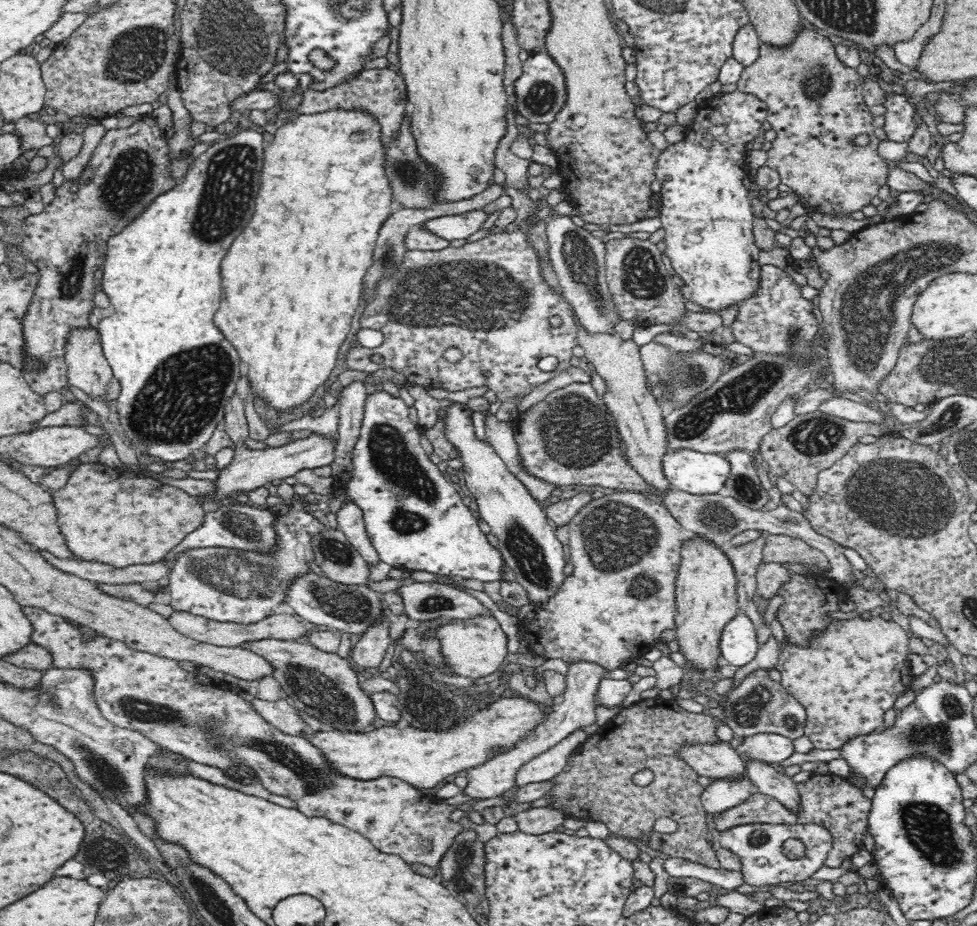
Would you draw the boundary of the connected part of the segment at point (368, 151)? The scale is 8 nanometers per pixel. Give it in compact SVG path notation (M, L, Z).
M342 109L327 110L316 114L304 114L276 126L273 142L266 144L264 149L264 170L260 176L260 192L256 196L256 212L250 220L250 226L242 230L242 234L234 240L228 254L222 260L222 302L214 316L216 326L222 330L224 338L236 348L244 366L248 366L246 378L250 390L260 400L271 406L274 411L291 411L308 402L317 388L323 385L334 370L338 352L348 336L352 316L360 304L362 278L372 264L372 250L375 250L378 230L384 220L391 216L392 190L384 174L384 146L380 142L382 133L380 123L364 113L364 111L344 111Z

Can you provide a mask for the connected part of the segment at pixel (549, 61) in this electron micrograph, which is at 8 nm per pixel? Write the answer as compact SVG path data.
M548 53L530 54L523 62L522 76L513 85L516 95L514 108L520 116L527 118L528 122L538 122L538 124L552 122L566 102L566 83L562 69Z

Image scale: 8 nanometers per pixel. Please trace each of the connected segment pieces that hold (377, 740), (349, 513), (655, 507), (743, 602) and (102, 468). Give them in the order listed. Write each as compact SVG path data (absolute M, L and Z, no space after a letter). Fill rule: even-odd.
M516 693L504 694L499 700L492 702L484 710L478 710L472 713L470 718L459 721L454 727L446 730L422 730L416 727L408 726L406 728L398 728L395 726L384 726L382 728L372 729L372 732L352 733L348 731L338 731L332 728L329 732L317 732L306 738L314 746L317 746L326 761L330 763L340 774L348 778L357 778L358 780L374 780L384 776L399 778L416 788L435 788L440 782L444 781L452 774L464 774L468 769L476 768L482 764L486 764L488 760L492 760L498 754L508 752L513 749L518 742L522 742L524 738L528 738L534 732L537 726L544 724L546 718L552 714L547 713L545 709L554 710L553 704L547 707L536 701Z
M344 503L335 515L337 528L346 535L353 548L362 555L368 567L378 564L381 560L366 534L362 510L354 503Z
M625 490L606 494L602 498L598 498L598 500L591 500L590 503L583 506L572 517L572 520L567 525L569 528L568 554L570 554L568 564L572 564L573 571L569 576L564 576L564 582L560 584L558 592L554 592L546 602L538 604L537 617L531 623L520 624L518 630L530 640L527 648L545 657L547 660L552 660L552 658L560 658L564 662L587 660L588 662L595 662L608 670L616 670L616 668L620 668L620 664L625 664L635 658L640 658L648 650L654 648L662 640L661 634L664 630L675 628L675 616L677 613L675 582L681 563L681 548L688 539L693 538L694 534L684 529L660 501L656 501L650 495L644 493Z
M766 536L744 544L726 544L721 548L730 559L734 575L736 575L737 603L740 611L748 615L755 624L758 642L764 644L770 638L770 627L762 623L762 615L756 611L752 603L752 594L757 592L757 570L763 563L763 546Z
M74 462L63 488L52 491L68 548L81 560L124 568L158 562L194 532L207 515L202 505L158 479L96 463Z

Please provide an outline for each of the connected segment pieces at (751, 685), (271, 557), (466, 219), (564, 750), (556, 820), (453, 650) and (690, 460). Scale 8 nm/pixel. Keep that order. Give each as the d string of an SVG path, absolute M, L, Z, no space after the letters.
M756 669L747 675L733 692L724 695L724 725L741 737L756 734L780 734L790 741L801 738L807 720L804 706L790 695L780 682L768 677L768 670Z
M294 502L291 510L283 517L277 517L273 524L277 534L277 551L275 553L252 553L230 548L193 548L180 553L171 568L167 579L167 590L170 592L170 605L176 611L189 612L217 620L218 622L239 622L252 624L262 620L284 602L284 590L294 576L302 576L310 570L310 562L314 562L312 553L312 536L324 530L325 524L319 522L314 515L302 508L302 503Z
M479 209L465 214L432 218L421 226L423 230L439 239L450 242L467 239L480 229L487 218L488 216Z
M577 729L573 734L564 738L562 742L549 748L547 752L532 758L529 762L520 766L516 777L514 777L516 788L532 784L532 782L548 781L558 776L566 767L567 759L587 738L584 732Z
M537 807L516 813L514 819L521 832L538 835L553 832L563 824L566 816L552 807Z
M476 617L470 620L454 620L431 632L433 638L441 642L441 653L445 666L453 674L470 679L484 678L501 667L506 658L508 641L506 634L494 617Z
M682 449L666 452L662 460L672 488L696 496L720 494L731 471L730 461L718 453Z

